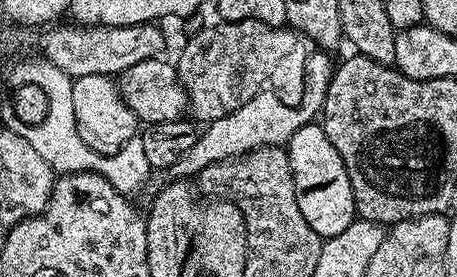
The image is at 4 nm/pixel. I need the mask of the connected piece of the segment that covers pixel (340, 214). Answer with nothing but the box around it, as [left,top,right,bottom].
[285,123,356,238]

